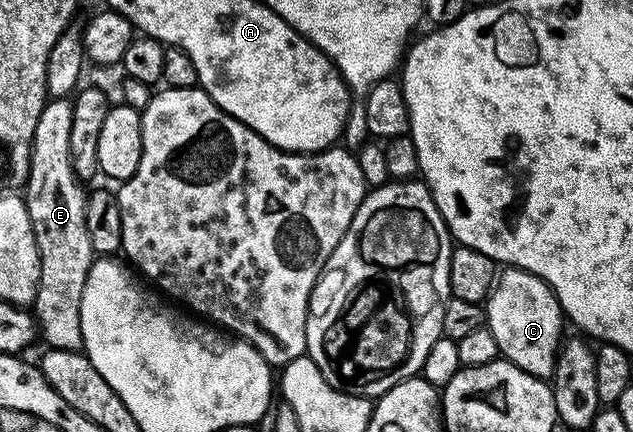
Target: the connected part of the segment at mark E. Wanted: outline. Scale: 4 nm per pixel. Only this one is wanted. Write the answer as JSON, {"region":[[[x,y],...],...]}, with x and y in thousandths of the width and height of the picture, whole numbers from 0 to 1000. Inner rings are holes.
{"region":[[[109,225],[101,227],[79,227],[74,234],[73,245],[63,259],[63,278],[57,278],[57,306],[54,308],[54,322],[51,324],[51,333],[47,336],[47,405],[44,407],[44,417],[41,419],[41,428],[38,433],[38,456],[41,463],[41,479],[44,481],[44,500],[51,509],[51,537],[57,546],[57,574],[63,583],[63,657],[60,660],[60,674],[57,676],[57,685],[54,688],[51,701],[51,725],[55,736],[60,738],[60,762],[63,766],[65,789],[73,789],[71,796],[77,808],[82,810],[130,810],[130,771],[126,769],[126,685],[133,676],[133,648],[139,648],[139,630],[142,627],[142,613],[148,609],[148,600],[152,595],[148,586],[148,576],[145,574],[145,556],[139,556],[139,519],[133,519],[133,491],[136,488],[136,451],[137,442],[134,438],[130,440],[131,424],[120,407],[120,398],[117,396],[117,382],[114,380],[114,370],[111,368],[111,336],[107,333],[107,315],[114,306],[114,234]]]}

